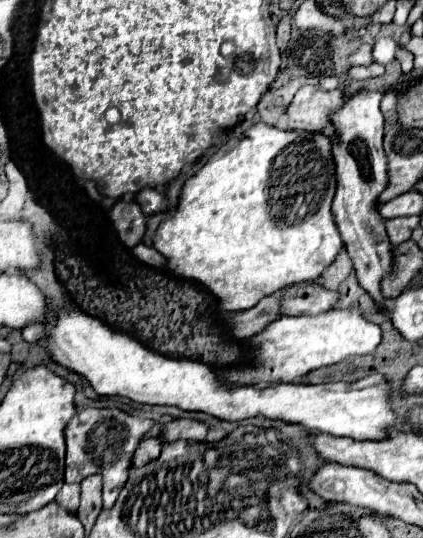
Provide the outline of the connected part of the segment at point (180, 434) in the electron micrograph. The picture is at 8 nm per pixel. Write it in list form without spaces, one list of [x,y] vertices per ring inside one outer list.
[[[171,420],[165,430],[163,430],[163,438],[165,442],[175,442],[175,440],[195,440],[195,442],[203,442],[207,438],[209,426],[205,422],[199,420]]]

